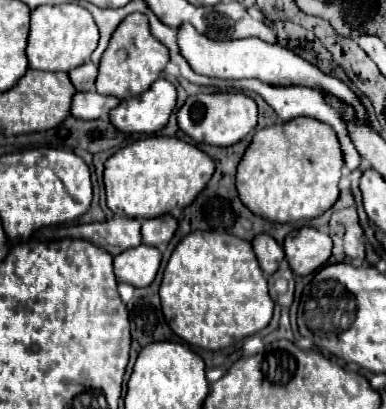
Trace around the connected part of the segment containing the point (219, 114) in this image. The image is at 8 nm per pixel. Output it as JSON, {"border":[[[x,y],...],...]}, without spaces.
{"border":[[[218,92],[218,94],[196,94],[188,96],[186,104],[176,114],[178,126],[194,140],[212,146],[232,146],[240,142],[248,132],[256,128],[258,106],[244,92]]]}

